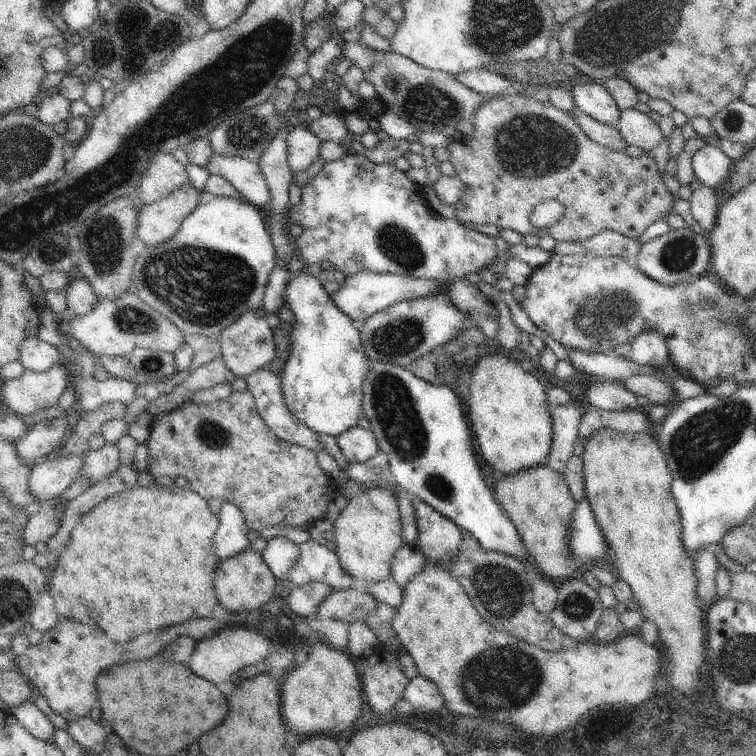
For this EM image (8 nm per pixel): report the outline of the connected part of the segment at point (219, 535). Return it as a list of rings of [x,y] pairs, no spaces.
[[[225,502],[217,514],[219,523],[213,536],[214,550],[220,560],[244,552],[252,544],[247,534],[250,531],[243,512],[233,502]]]

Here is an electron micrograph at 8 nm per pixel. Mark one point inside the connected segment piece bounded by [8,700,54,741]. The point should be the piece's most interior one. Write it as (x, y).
(32, 719)

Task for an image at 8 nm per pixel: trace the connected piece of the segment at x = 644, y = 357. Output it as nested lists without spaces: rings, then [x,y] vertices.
[[[655,331],[638,335],[621,351],[623,357],[642,367],[662,367],[669,360],[669,348],[663,337]]]

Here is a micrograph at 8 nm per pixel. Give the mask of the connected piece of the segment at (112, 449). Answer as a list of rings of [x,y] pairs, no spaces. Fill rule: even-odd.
[[[104,443],[101,449],[89,449],[82,454],[82,458],[80,476],[86,478],[89,486],[94,488],[110,478],[119,467],[118,447],[110,443]]]

